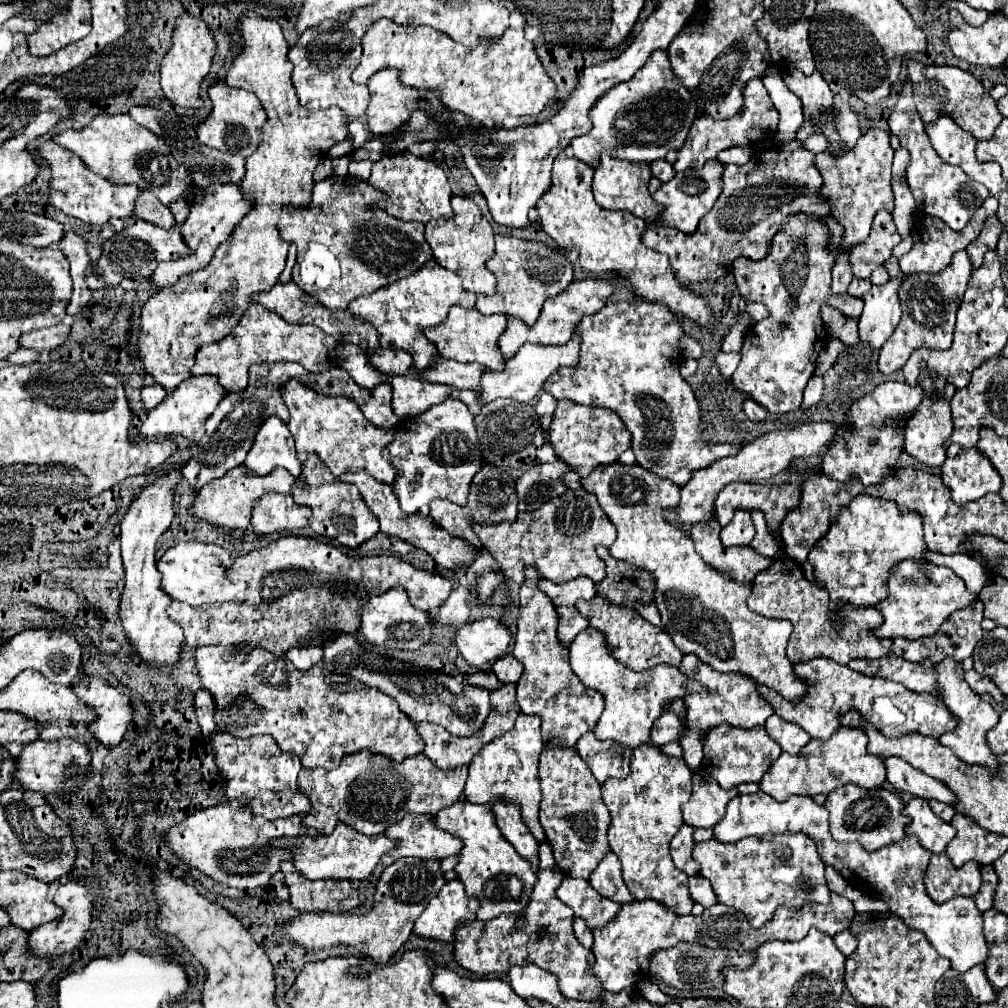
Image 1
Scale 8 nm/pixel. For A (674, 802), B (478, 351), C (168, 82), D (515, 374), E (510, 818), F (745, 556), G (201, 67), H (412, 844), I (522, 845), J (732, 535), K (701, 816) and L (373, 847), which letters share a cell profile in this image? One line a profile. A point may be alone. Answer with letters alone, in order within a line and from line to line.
A
B
C G
D
E I
F
H
J
K
L

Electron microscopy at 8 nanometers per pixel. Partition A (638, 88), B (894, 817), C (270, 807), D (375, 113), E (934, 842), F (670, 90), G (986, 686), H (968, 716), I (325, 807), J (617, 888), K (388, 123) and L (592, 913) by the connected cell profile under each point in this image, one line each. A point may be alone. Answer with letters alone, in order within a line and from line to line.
A F
B
C
D K
E
G
H
I
J
L

